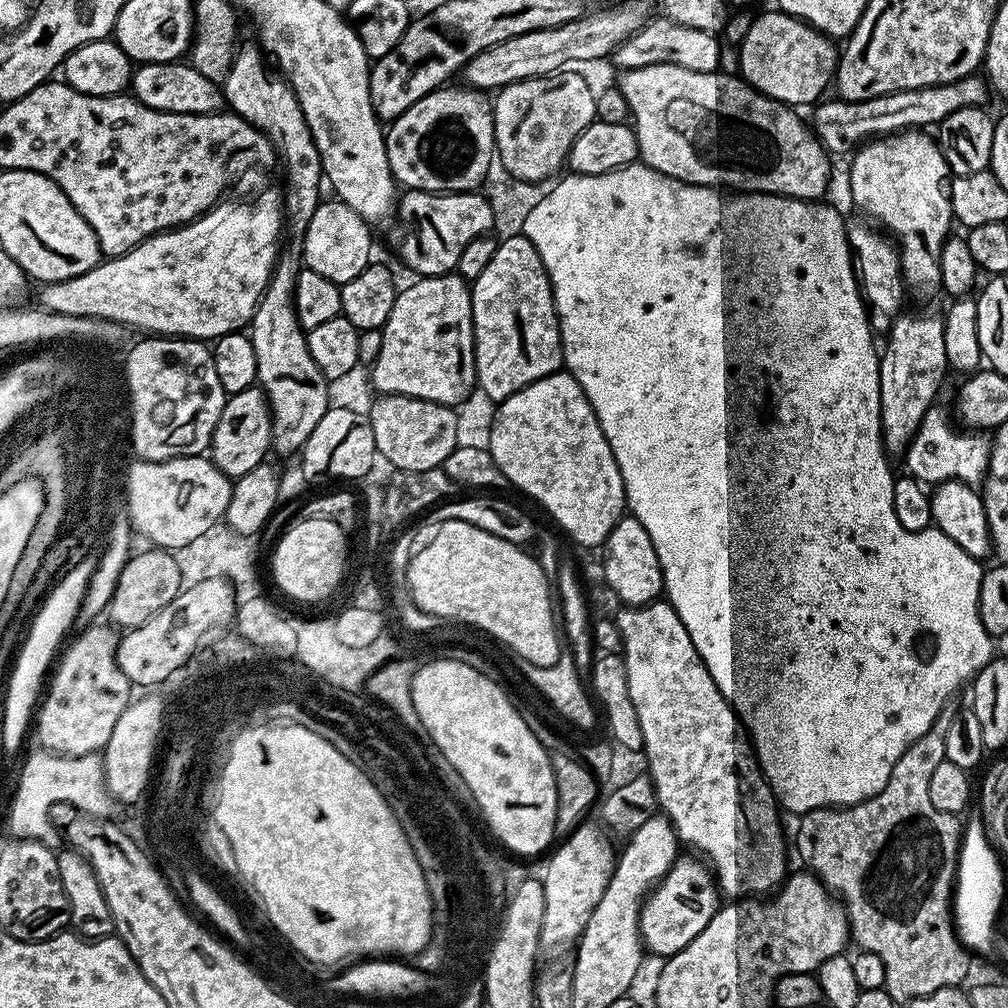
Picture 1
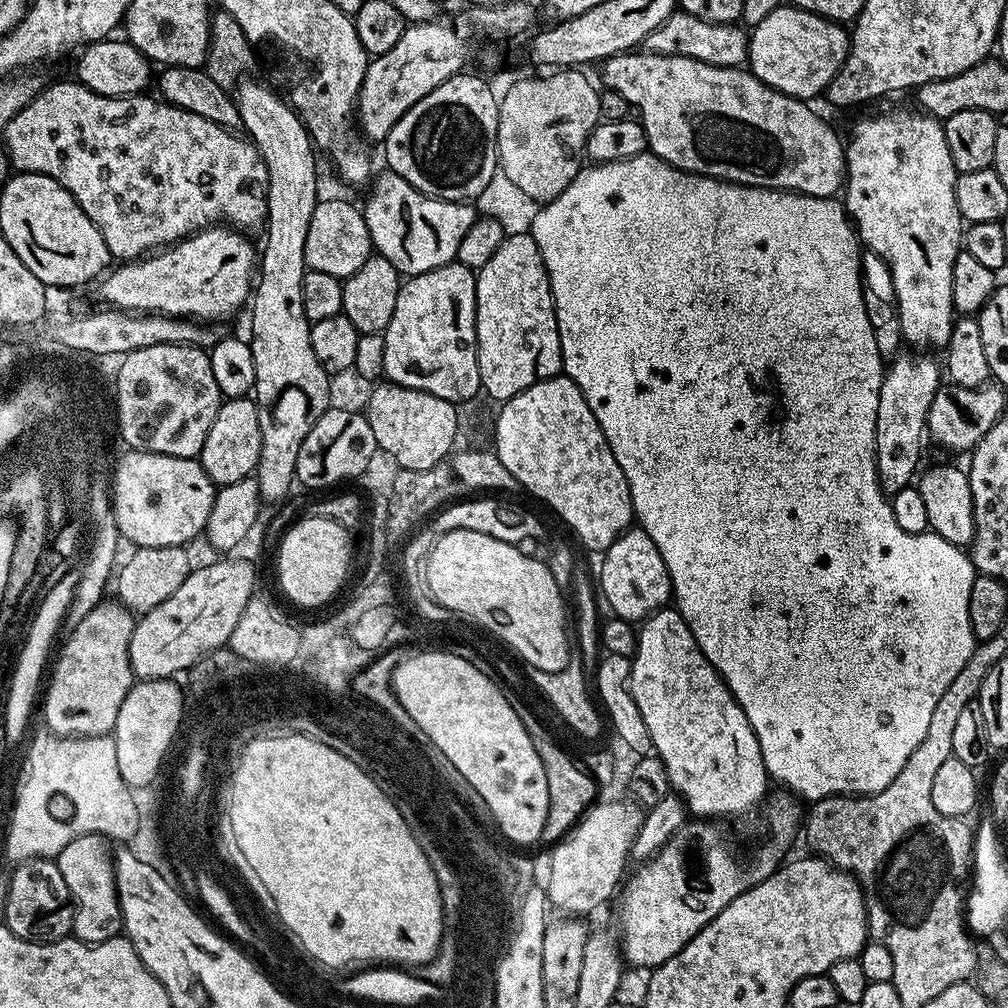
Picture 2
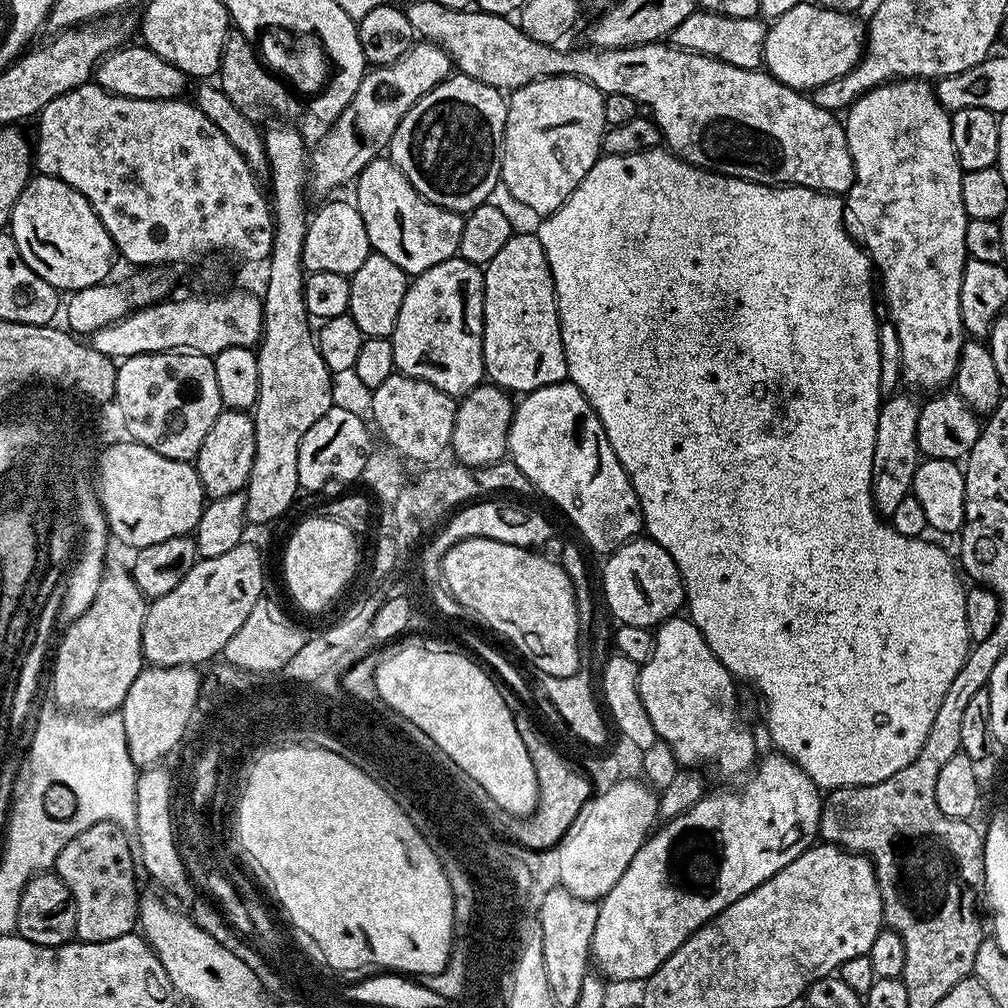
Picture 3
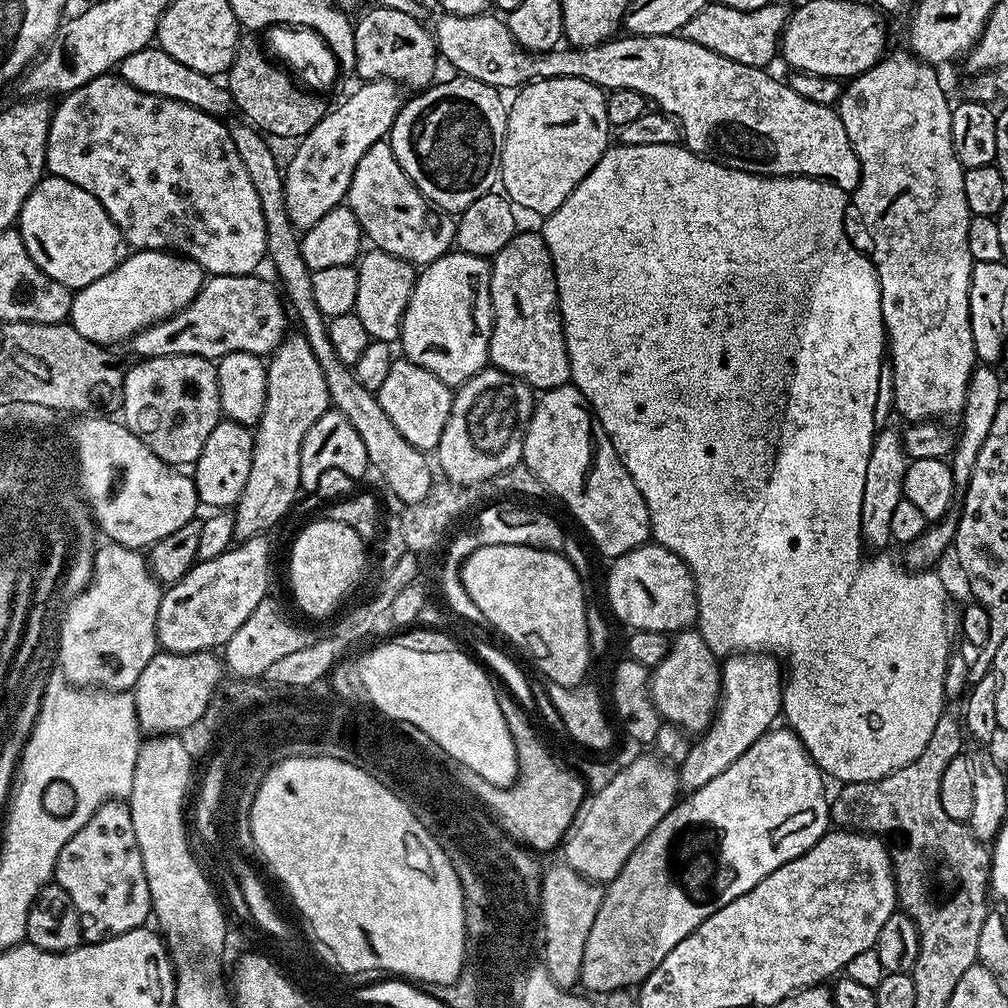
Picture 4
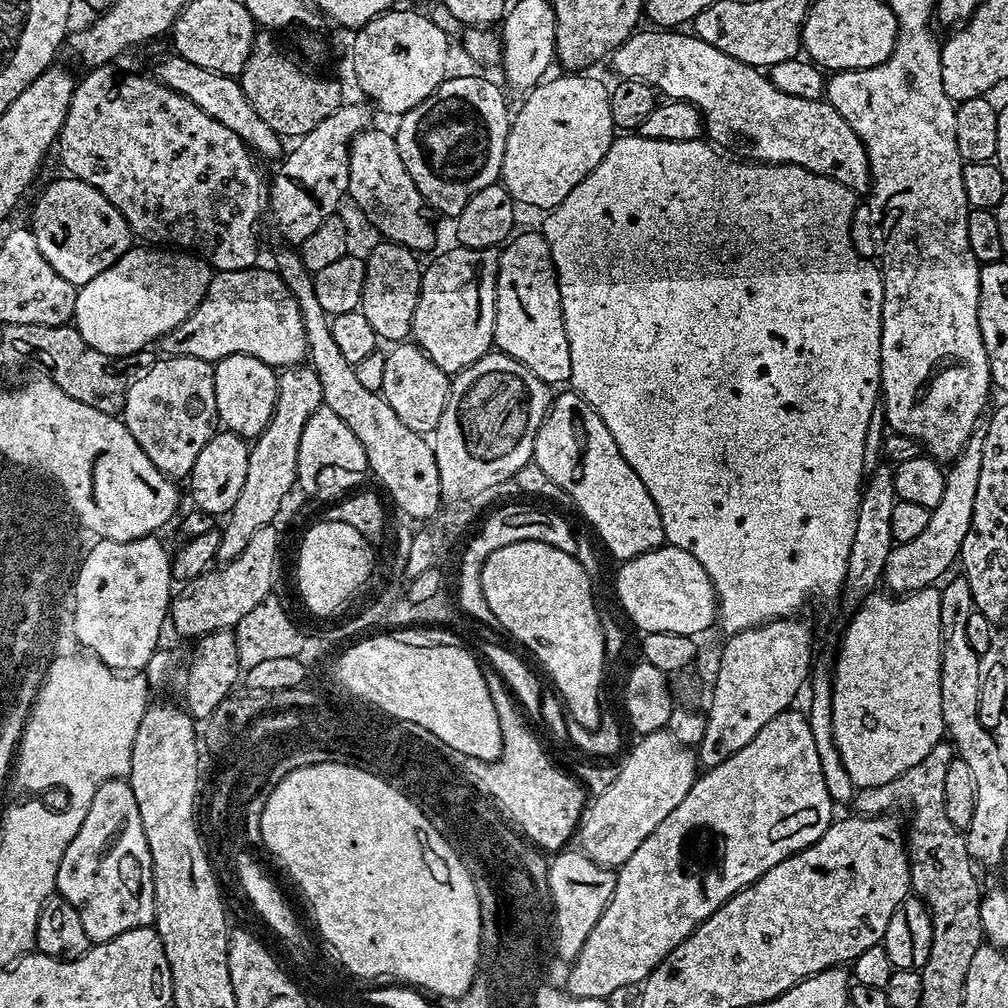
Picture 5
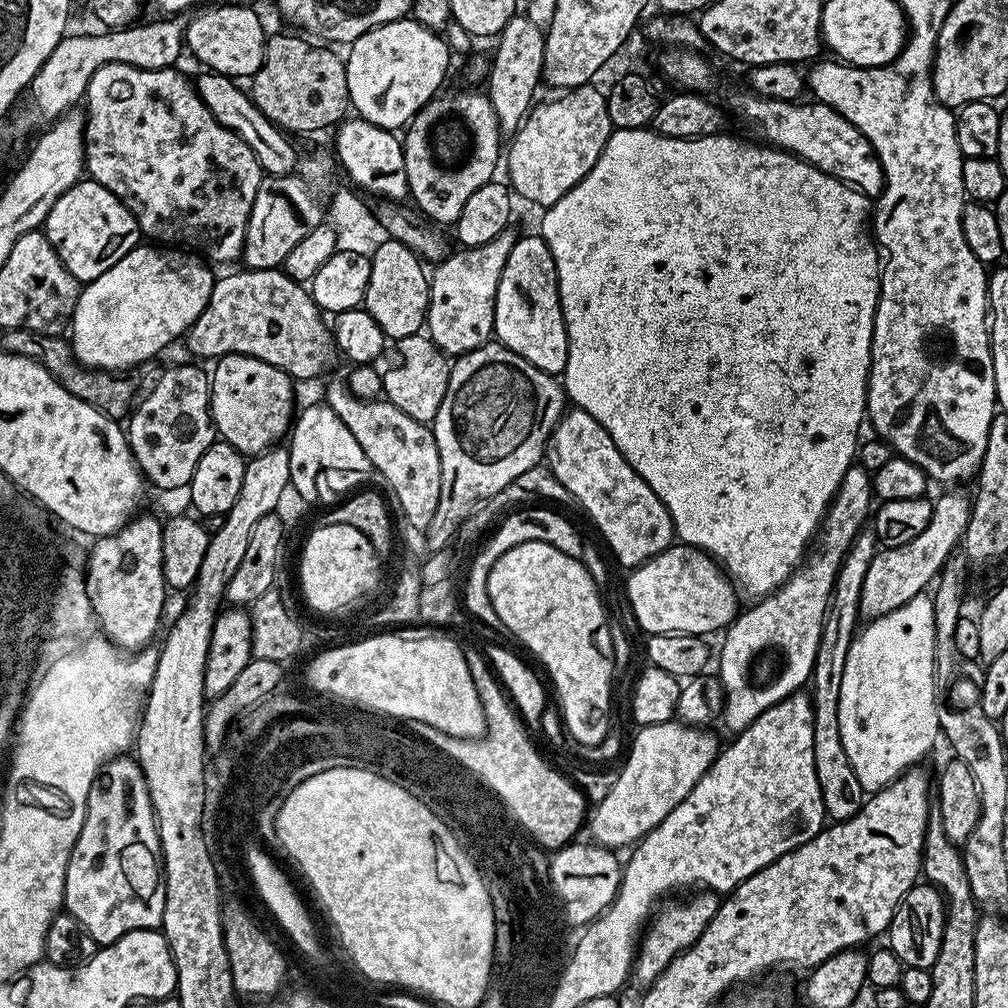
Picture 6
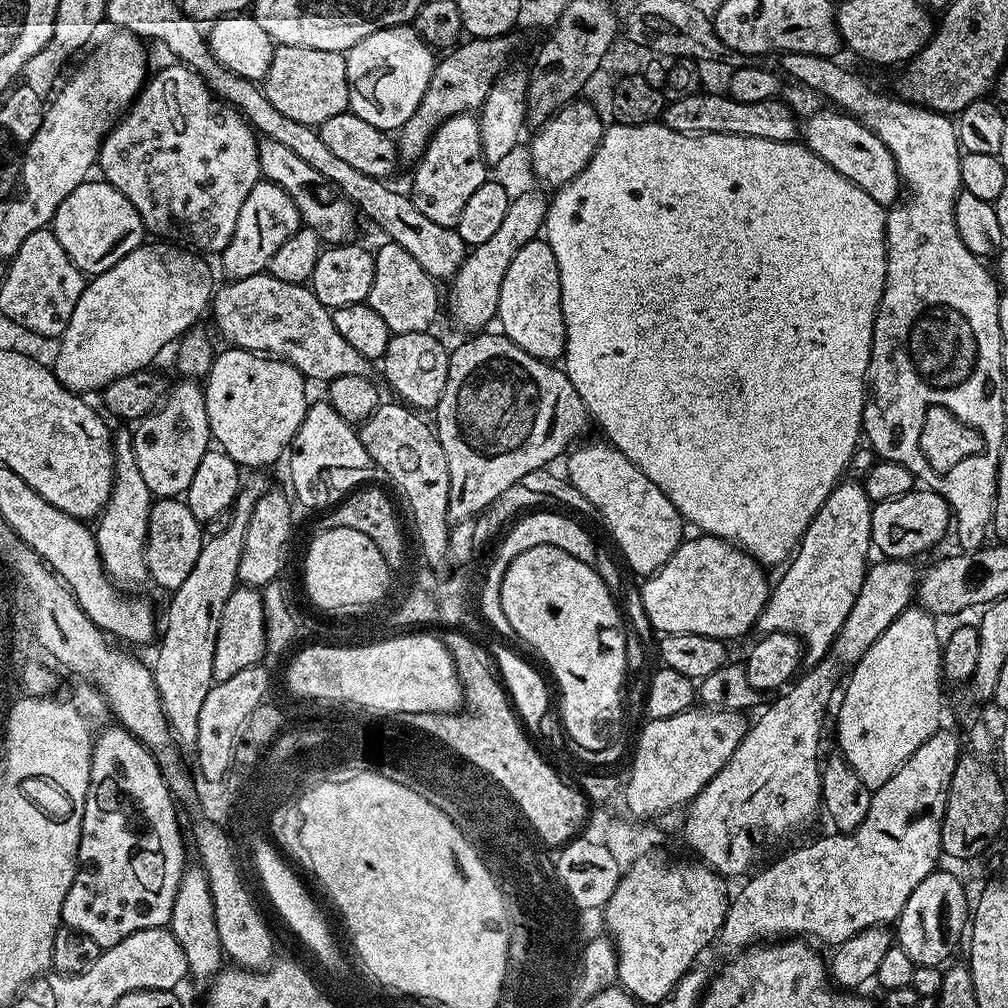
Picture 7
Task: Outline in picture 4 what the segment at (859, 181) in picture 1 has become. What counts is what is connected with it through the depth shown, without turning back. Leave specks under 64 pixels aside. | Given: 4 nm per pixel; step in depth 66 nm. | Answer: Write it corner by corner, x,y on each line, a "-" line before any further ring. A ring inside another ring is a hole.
911,51
896,52
885,55
877,60
876,65
866,70
861,76
853,76
843,85
838,101
838,111
842,118
842,126
846,126
846,134
850,138
850,146
854,146
854,154
858,154
860,163
860,185
854,193
854,212
860,215
868,236
872,239
870,259
876,266
880,279
880,297
882,298
882,318
886,333
886,348
890,353
890,372
892,368
892,400
896,408
905,416
908,422
939,421
940,416
959,417
964,408
967,396
967,386
971,374
976,369
978,361
974,350
974,338
970,330
970,274
974,263
966,234
970,230
973,214
966,206
966,190
964,189
964,170
956,157
950,134
953,105
948,104
948,96
940,85
940,76
935,67
925,64
919,56

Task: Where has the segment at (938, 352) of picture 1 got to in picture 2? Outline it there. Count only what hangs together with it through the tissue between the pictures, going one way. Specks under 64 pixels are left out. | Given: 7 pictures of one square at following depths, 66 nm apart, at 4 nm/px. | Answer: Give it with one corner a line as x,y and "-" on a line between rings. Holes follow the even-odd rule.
924,352
909,353
899,353
889,363
879,390
875,422
875,464
880,487
888,494
909,487
917,475
930,406
942,385
942,368
930,357
933,355

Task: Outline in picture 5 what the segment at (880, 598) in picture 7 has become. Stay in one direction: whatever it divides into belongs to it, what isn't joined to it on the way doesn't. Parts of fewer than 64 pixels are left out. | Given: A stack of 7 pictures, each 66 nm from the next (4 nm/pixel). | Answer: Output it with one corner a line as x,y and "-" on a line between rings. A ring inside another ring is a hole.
979,424
972,431
966,446
959,453
955,460
949,465
944,478
944,489
942,490
942,502
931,509
928,513
926,530
910,538
910,542
896,544
892,553
886,558
882,584
889,593
907,594
917,592
923,588
931,588
937,582
943,581
949,575
948,567
957,563
960,551
962,550
962,538
966,538
966,530
970,530
970,518
974,514
974,494
978,494
979,471
982,468
982,449
985,446
987,425

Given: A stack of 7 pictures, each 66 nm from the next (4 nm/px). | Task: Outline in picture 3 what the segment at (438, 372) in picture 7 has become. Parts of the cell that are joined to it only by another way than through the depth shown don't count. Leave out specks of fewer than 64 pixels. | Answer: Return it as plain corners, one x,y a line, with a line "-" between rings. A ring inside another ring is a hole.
393,372
382,386
371,389
372,418
375,431
384,435
384,440
396,452
408,460
417,460
420,466
428,466
449,451
454,434
454,418
457,401
446,395
438,386
422,382
418,378
-
376,423
376,426
375,424

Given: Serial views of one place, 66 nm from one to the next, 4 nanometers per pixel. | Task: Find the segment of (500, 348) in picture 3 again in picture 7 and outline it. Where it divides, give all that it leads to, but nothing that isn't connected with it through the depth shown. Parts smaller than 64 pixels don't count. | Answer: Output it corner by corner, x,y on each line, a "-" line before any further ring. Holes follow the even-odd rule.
537,238
526,242
514,262
506,269
506,278
502,278
500,301
496,307
499,331
510,338
526,354
539,360
556,362
564,354
564,315
560,297
560,275
558,258
550,250
548,241

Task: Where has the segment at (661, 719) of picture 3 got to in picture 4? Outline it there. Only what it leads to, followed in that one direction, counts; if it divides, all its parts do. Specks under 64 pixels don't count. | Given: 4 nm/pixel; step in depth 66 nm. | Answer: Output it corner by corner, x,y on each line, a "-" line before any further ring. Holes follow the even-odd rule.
681,630
675,633
671,637
665,657
650,672
650,691
656,711
667,723
676,725
685,733
703,734
708,729
708,725
711,724
712,718
716,714
716,708
720,704
721,667
721,661
710,650
710,646
706,646
706,642
700,636
699,631

